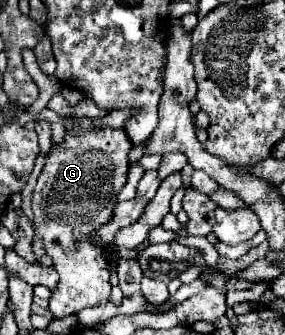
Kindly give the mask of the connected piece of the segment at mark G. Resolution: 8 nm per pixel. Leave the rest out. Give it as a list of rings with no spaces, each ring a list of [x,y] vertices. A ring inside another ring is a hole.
[[[56,93],[46,107],[66,119],[66,133],[64,141],[56,143],[46,157],[46,165],[34,189],[32,211],[36,231],[42,235],[46,253],[52,257],[54,269],[60,275],[48,307],[58,319],[64,319],[82,311],[84,307],[98,307],[108,303],[110,251],[98,245],[94,237],[102,225],[112,221],[114,207],[118,205],[116,197],[126,185],[130,167],[128,153],[132,149],[132,141],[124,129],[112,127],[98,127],[82,135],[74,135],[74,109],[64,101],[60,93]]]

